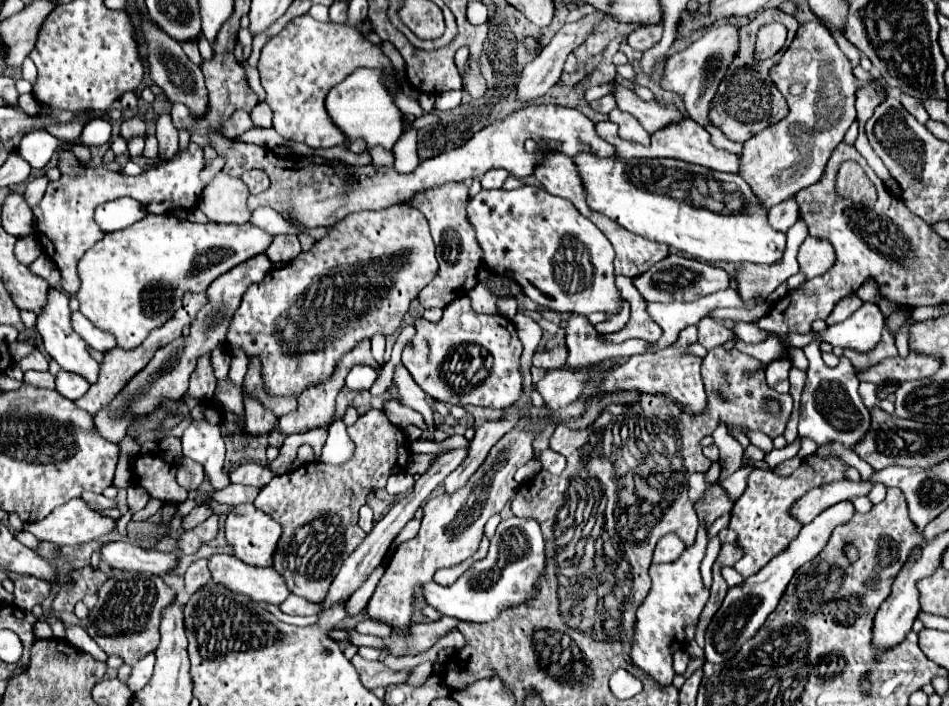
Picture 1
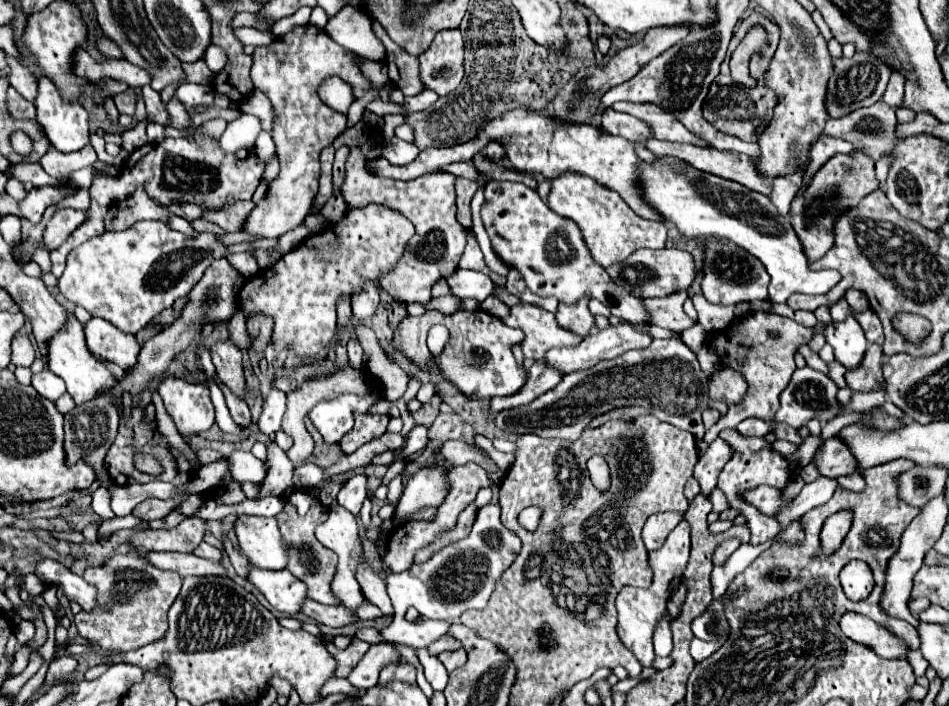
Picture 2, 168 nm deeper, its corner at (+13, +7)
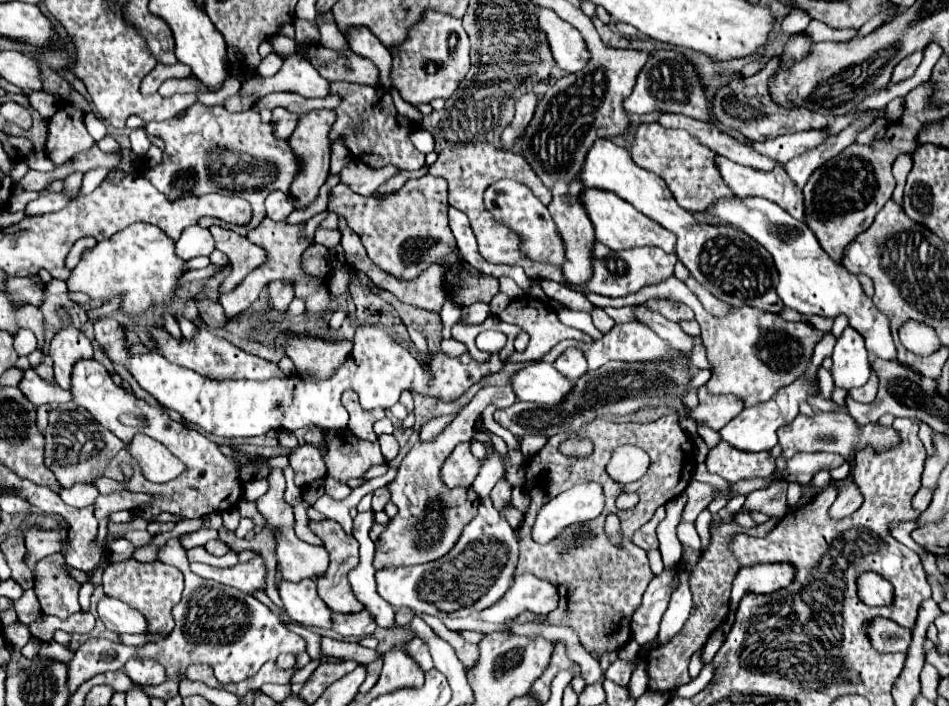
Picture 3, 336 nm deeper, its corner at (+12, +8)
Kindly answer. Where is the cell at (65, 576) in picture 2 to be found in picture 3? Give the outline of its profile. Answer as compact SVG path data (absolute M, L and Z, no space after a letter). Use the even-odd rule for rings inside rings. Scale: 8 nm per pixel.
M103 595L99 599L97 617L105 623L107 629L115 633L147 633L145 617L109 595Z

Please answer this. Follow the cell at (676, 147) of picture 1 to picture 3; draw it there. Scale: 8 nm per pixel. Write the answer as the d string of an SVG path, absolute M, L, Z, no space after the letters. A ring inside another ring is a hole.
M721 155L715 157L715 167L721 173L721 179L725 181L725 185L739 197L747 197L747 195L755 195L755 197L763 197L769 199L777 205L781 205L787 213L791 213L795 219L805 221L803 217L803 193L801 189L797 189L797 185L793 185L793 181L789 181L785 169L781 165L775 165L771 171L759 171L759 169L751 169L751 167L743 167L737 165Z

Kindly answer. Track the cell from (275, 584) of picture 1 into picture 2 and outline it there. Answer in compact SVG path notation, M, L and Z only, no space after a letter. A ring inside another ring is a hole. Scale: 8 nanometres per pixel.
M250 566L248 574L248 582L264 594L264 598L274 610L288 616L296 616L300 612L300 604L304 604L306 598L306 586L288 570L274 572Z

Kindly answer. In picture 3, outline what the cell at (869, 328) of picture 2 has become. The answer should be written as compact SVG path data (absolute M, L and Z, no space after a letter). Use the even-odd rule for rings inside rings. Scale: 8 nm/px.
M723 197L715 199L707 209L705 215L723 221L725 225L733 225L741 229L745 235L755 239L759 245L763 245L775 261L779 283L777 283L777 295L785 303L785 307L791 307L803 315L823 315L823 317L837 317L847 315L849 325L859 331L865 339L867 351L871 359L895 359L895 343L891 339L887 317L877 311L871 303L871 299L863 293L857 277L849 273L841 263L829 259L821 245L817 243L813 231L795 217L791 217L785 209L781 209L777 203L761 199L761 197Z

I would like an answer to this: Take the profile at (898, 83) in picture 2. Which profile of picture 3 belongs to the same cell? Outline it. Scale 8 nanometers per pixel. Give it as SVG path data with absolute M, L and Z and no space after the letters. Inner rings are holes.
M913 53L913 55L905 57L905 59L895 67L893 77L891 77L891 83L899 83L899 81L905 81L905 79L913 77L913 73L915 73L915 69L919 67L921 59L923 59L923 53Z

